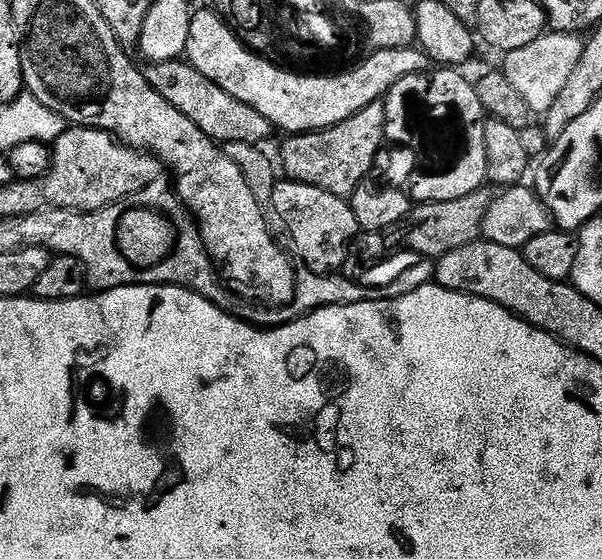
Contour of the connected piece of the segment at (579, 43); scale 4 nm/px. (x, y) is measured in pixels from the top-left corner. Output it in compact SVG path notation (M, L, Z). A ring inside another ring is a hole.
M546 31L538 39L534 39L534 43L518 51L503 54L503 73L506 79L510 79L511 85L522 94L522 99L526 99L526 107L530 107L533 114L543 115L550 111L550 106L554 99L558 99L562 87L566 87L574 67L578 67L578 59L582 59L584 43L585 38L580 33Z

